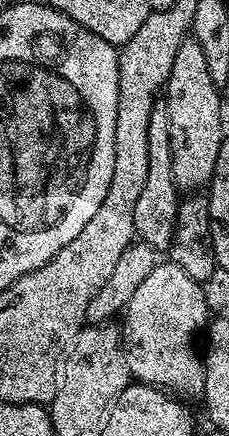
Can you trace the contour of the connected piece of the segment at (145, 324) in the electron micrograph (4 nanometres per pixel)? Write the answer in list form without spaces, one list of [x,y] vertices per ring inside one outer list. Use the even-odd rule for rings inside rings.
[[[170,261],[156,262],[153,273],[127,302],[127,320],[121,323],[123,356],[132,380],[158,387],[176,397],[202,396],[204,360],[195,356],[195,338],[208,326],[209,312],[203,284]]]

